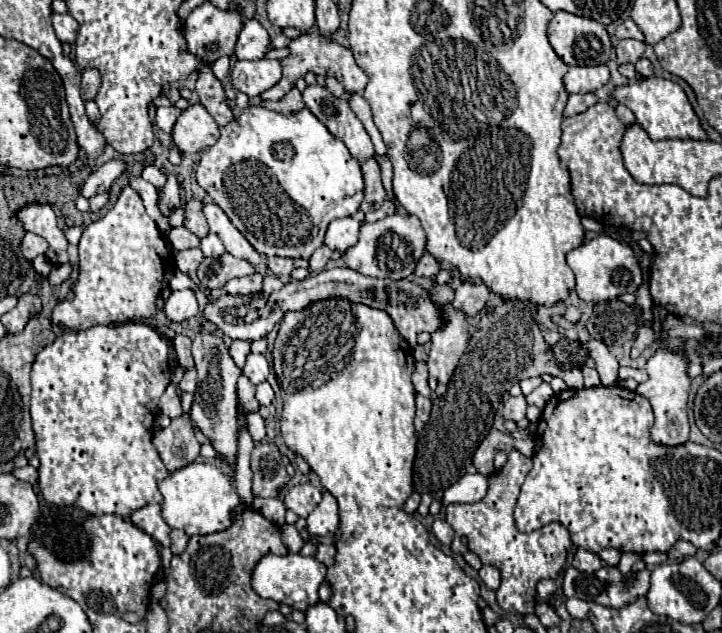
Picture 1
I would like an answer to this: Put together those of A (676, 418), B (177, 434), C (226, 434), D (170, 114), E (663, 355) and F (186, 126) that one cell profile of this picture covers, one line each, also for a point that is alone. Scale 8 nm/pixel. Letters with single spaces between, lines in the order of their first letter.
A E
B
C
D
F

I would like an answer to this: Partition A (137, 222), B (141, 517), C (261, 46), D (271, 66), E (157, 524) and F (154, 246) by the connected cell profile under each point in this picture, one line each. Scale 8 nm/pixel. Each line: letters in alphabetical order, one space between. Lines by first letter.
A F
B E
C
D

